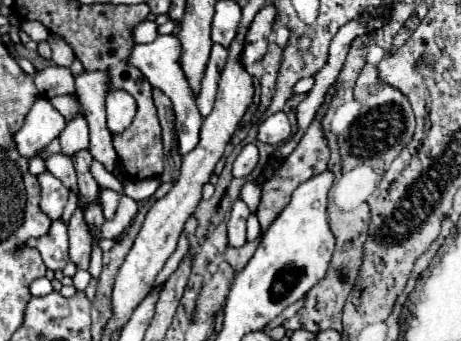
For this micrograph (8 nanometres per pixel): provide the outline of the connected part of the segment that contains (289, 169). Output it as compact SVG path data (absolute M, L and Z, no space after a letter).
M334 86L330 88L330 92L326 94L326 102L322 104L322 108L318 110L314 122L310 124L310 128L304 132L304 136L300 138L298 146L294 148L294 152L284 160L284 164L264 182L262 186L262 200L260 200L260 206L258 206L258 222L260 222L260 230L268 230L268 226L278 218L278 214L288 206L290 198L292 198L292 192L306 180L310 180L312 176L316 174L322 174L326 170L326 164L328 164L328 158L330 158L330 150L328 150L328 144L326 144L326 138L322 134L322 128L320 128L320 118L324 116L324 106L328 106L330 98L332 98L332 90L336 90Z

